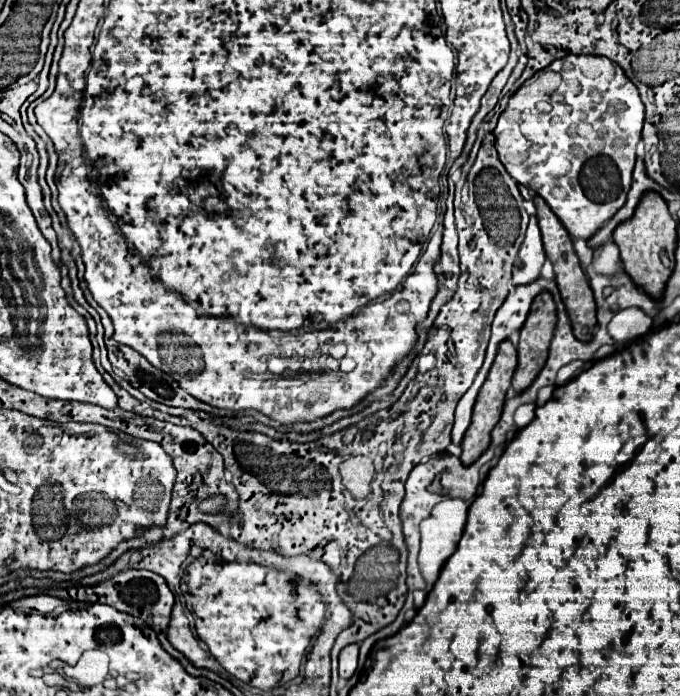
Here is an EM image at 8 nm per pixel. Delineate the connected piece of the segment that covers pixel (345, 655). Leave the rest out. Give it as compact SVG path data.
M348 645L340 653L340 677L350 679L358 667L358 645Z

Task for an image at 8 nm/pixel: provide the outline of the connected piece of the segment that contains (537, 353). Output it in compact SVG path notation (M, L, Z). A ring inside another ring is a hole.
M540 293L532 309L528 313L528 319L520 331L520 343L518 343L518 367L512 379L512 389L516 393L526 391L534 377L542 371L542 365L548 359L548 347L554 337L556 327L556 307L550 297L550 293Z

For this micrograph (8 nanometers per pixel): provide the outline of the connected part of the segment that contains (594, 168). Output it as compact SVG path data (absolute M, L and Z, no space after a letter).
M568 55L566 59L558 59L560 63L560 73L556 73L560 77L558 85L522 85L508 101L508 107L504 109L504 113L498 119L496 125L496 149L500 155L502 165L506 167L506 171L510 173L510 177L514 177L516 183L530 187L536 195L540 195L548 207L556 213L556 217L560 219L560 223L566 227L566 231L570 233L572 239L584 239L588 241L592 235L596 235L608 221L610 217L614 217L614 213L626 203L626 195L632 183L632 169L636 163L636 145L642 137L642 123L644 123L644 105L640 99L640 93L636 89L636 85L626 79L624 71L620 65L616 65L614 61L606 59L606 57L596 57L596 55L580 55L580 63L578 57Z

